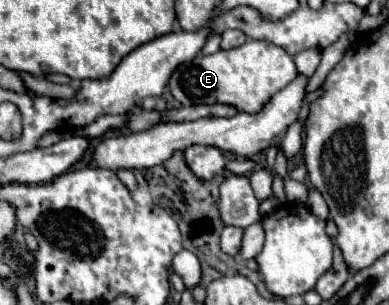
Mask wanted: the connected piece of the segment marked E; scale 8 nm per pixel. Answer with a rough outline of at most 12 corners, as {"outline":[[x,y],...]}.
{"outline":[[248,39],[172,73],[182,105],[254,115],[296,79],[282,47]]}

